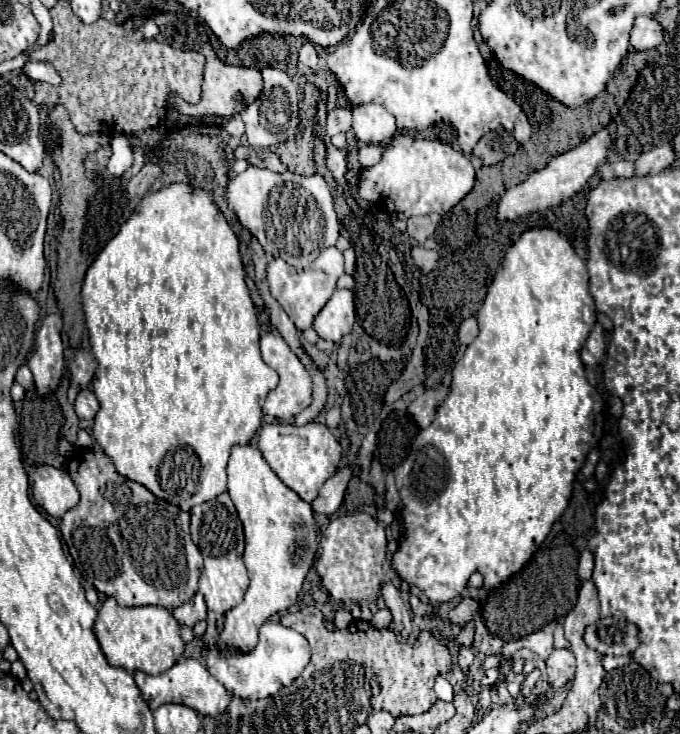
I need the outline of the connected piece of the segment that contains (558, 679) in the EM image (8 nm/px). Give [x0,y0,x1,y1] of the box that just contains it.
[546,649,576,691]

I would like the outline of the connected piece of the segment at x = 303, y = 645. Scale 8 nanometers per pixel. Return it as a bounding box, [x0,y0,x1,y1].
[206,621,310,700]

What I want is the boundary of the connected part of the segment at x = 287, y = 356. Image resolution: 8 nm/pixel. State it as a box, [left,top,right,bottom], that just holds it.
[260,331,312,421]

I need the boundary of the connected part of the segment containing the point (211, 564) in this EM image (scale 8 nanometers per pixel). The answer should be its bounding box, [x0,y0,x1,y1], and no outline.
[190,493,248,613]

